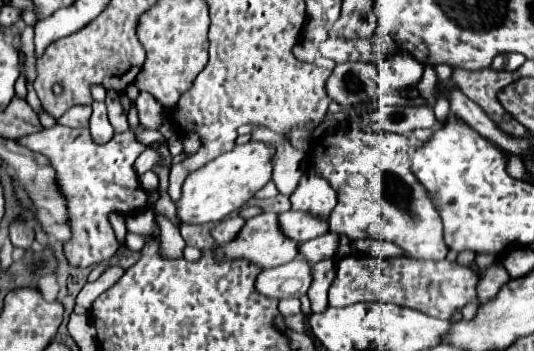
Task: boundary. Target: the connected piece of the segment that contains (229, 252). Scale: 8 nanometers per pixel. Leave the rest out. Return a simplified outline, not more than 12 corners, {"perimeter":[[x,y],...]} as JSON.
{"perimeter":[[275,212],[245,222],[215,248],[217,260],[247,260],[261,270],[297,258]]}

